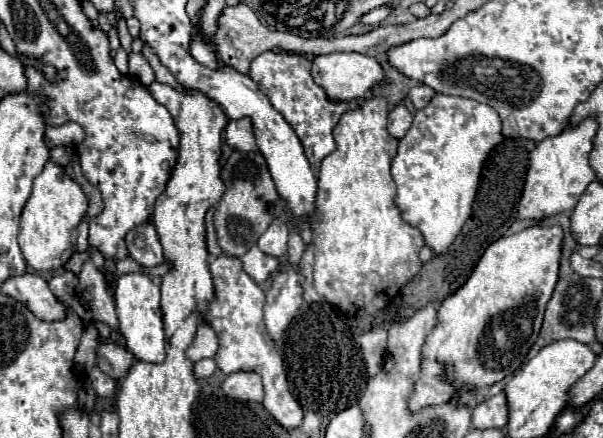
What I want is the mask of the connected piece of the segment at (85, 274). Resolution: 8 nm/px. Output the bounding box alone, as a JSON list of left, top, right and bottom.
[79,246,117,328]

